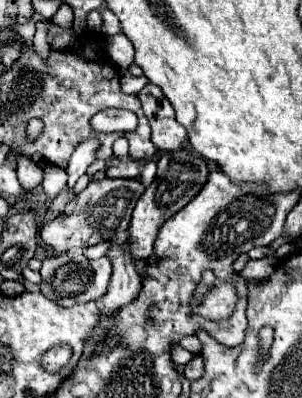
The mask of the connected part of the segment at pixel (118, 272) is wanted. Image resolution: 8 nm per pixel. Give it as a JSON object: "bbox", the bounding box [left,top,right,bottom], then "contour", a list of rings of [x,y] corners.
{"bbox":[99,243,141,317],"contour":[[[113,243],[107,257],[113,259],[113,275],[111,275],[107,293],[99,301],[99,307],[101,307],[101,313],[109,317],[117,313],[121,307],[137,299],[137,295],[141,293],[141,277],[135,271],[135,261],[129,255],[127,243],[123,245]]]}

